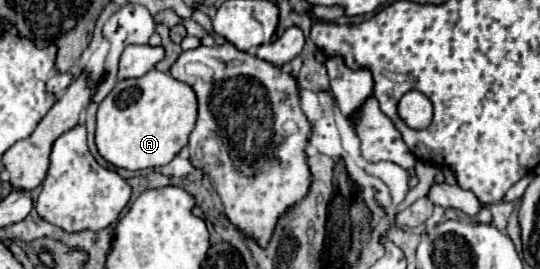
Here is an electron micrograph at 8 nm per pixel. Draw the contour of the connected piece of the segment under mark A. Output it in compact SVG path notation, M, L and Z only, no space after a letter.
M152 68L140 78L120 80L100 102L96 116L96 146L104 160L116 168L144 170L168 164L194 130L198 100L194 90L166 72Z

